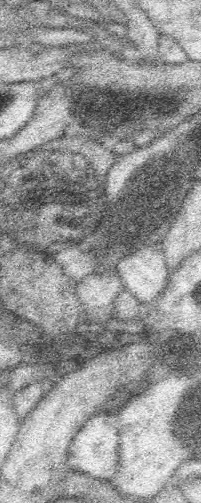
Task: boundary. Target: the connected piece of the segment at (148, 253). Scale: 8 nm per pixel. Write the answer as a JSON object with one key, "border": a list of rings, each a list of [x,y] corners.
{"border":[[[161,242],[143,246],[123,256],[117,262],[117,270],[125,288],[129,288],[135,298],[141,300],[145,306],[163,290],[169,278]]]}

